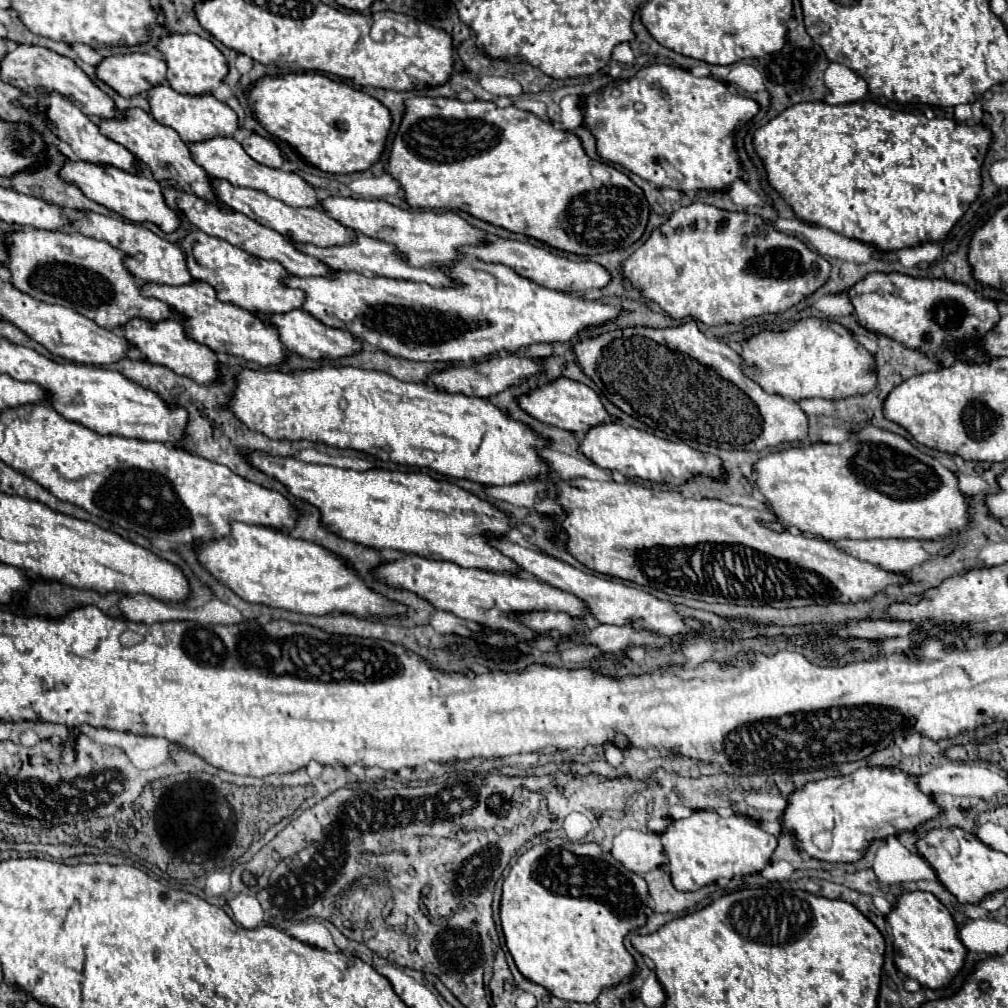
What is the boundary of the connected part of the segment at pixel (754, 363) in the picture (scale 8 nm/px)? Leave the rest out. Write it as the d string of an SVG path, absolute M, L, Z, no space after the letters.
M807 317L797 321L795 325L791 325L787 331L759 331L755 335L751 335L749 339L741 341L741 351L739 351L743 365L741 371L745 373L745 377L753 379L755 383L759 383L767 393L775 393L781 395L785 399L807 399L807 397L823 397L823 399L845 399L849 395L857 395L857 393L867 393L875 387L875 375L869 373L869 369L873 367L873 355L857 345L851 339L851 333L841 327L835 321L829 319L817 319L817 317Z

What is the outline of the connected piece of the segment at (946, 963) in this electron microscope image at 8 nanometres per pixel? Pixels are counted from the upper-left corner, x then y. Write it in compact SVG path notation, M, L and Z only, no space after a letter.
M909 891L903 893L887 915L887 923L891 927L893 945L897 947L897 957L893 959L897 969L909 977L919 981L923 987L939 989L949 985L949 981L963 967L965 947L957 939L957 925L947 911L947 907L927 891Z

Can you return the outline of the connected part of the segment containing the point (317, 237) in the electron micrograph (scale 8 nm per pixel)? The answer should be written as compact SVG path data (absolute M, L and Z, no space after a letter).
M211 179L211 187L215 191L215 197L223 205L249 215L253 221L257 221L257 223L261 223L261 225L285 235L287 239L309 241L309 243L315 243L319 247L331 247L331 245L351 243L353 237L355 237L355 233L351 229L339 225L335 219L325 215L319 207L291 207L291 205L285 205L283 201L279 201L275 197L269 197L263 191L247 189L247 187L235 187L229 181L225 181L225 179Z

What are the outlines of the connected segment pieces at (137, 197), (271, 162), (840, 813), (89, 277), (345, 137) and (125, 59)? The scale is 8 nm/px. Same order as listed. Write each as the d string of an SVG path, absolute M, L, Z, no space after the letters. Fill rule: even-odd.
M67 161L61 167L59 177L67 183L77 185L91 201L105 205L107 209L115 211L117 215L121 215L133 223L151 221L151 223L159 225L165 233L171 233L179 227L179 215L165 205L161 187L151 177L129 173L129 171L117 169L117 167L109 167L109 165L95 165L95 163L87 163L87 161Z
M249 135L247 139L243 139L243 149L245 149L245 153L251 157L251 159L255 159L257 163L261 163L261 165L265 165L265 167L281 167L283 165L283 155L281 155L281 151L279 151L279 147L273 143L273 141L269 141L269 139L265 139L265 137L261 137L261 135Z
M863 767L851 775L825 777L819 781L809 781L803 787L795 789L787 797L787 807L783 811L783 831L789 833L799 851L805 851L813 859L831 861L831 863L855 863L861 859L865 849L873 839L883 839L885 835L897 835L903 829L915 829L923 821L935 817L941 809L933 799L917 789L917 777L911 777L899 769L881 769L881 767ZM825 833L825 845L819 845L817 835Z
M23 229L5 237L9 253L7 269L13 275L15 287L31 297L69 307L105 329L117 329L133 317L163 321L175 313L159 299L143 297L139 283L123 267L123 253L105 241L85 237L81 233Z
M321 73L261 77L245 95L255 119L271 135L295 147L309 165L325 173L369 169L379 159L391 127L391 113L381 101Z
M127 53L105 57L97 65L97 79L113 87L119 95L145 93L157 83L165 83L165 61L149 53Z

